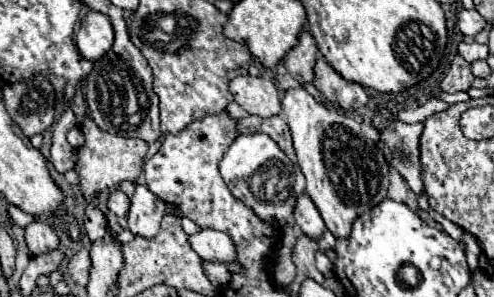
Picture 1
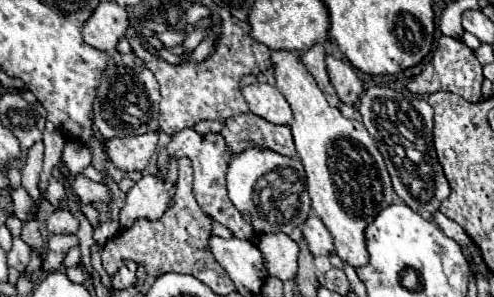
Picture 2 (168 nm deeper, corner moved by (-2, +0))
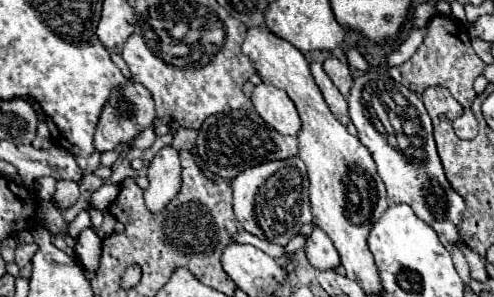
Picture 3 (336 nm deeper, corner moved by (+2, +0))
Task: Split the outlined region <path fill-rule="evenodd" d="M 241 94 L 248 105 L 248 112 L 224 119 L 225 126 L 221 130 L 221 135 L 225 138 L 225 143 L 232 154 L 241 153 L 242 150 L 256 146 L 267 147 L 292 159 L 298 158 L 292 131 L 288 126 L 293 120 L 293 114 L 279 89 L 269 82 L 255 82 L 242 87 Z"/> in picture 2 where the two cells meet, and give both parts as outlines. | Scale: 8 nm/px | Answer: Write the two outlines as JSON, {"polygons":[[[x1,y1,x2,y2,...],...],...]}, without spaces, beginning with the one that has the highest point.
{"polygons":[[[255,82,242,87,241,94,248,105,248,112,277,125,289,125,293,120,289,103,275,85]],[[251,112,224,119,221,135,232,154,251,147,267,147,281,155,298,158,291,128,270,123]]]}

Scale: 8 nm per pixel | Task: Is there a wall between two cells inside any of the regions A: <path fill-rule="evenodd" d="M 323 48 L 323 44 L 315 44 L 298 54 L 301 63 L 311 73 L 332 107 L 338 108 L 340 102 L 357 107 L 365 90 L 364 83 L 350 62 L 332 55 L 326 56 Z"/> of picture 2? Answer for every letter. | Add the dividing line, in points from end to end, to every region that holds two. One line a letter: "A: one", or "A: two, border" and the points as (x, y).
A: two, border (326, 56), (324, 63), (328, 80), (340, 101)

